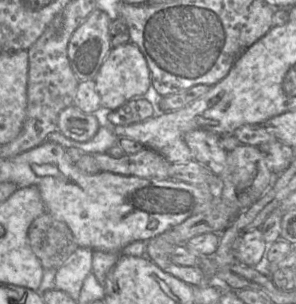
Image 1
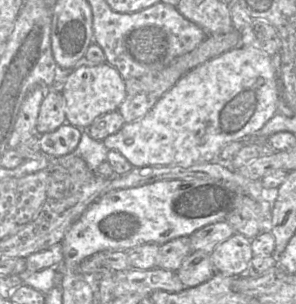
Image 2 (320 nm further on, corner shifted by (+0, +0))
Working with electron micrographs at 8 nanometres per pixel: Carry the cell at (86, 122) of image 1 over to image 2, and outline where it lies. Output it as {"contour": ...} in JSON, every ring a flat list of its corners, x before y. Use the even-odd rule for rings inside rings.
{"contour":[[66,122,52,132,39,135,41,151,50,158,69,154,78,146,82,132]]}

